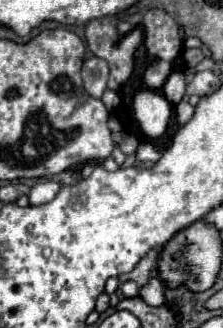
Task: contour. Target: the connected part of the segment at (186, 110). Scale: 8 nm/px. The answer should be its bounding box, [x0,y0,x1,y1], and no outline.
[175,100,193,126]

